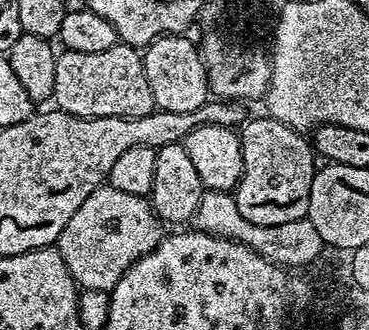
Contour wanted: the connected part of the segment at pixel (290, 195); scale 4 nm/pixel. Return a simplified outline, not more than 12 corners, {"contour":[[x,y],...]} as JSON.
{"contour":[[262,115],[240,126],[243,219],[308,218],[315,150]]}

